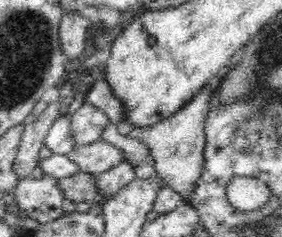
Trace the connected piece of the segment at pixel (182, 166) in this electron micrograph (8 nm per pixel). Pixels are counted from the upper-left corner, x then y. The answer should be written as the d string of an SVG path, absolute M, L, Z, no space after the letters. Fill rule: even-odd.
M230 63L222 70L219 83L215 88L211 91L208 91L206 88L200 89L180 111L176 111L171 117L160 121L160 123L153 127L124 130L126 136L144 142L150 149L151 155L155 160L156 175L163 179L164 184L168 188L180 194L184 199L184 203L188 203L189 198L192 197L199 187L200 175L202 175L205 167L205 123L211 109L212 97L214 97L215 91L223 80L223 74L228 73L232 66L233 64Z

